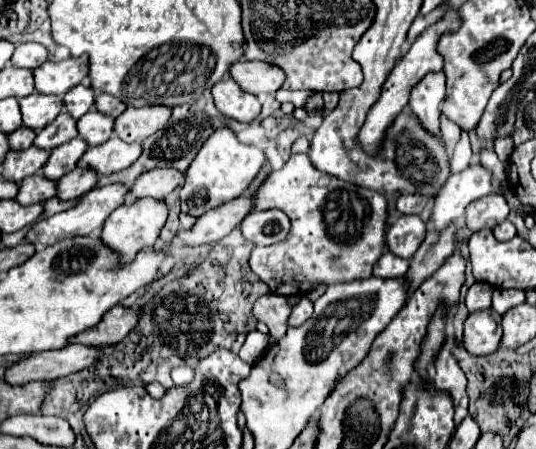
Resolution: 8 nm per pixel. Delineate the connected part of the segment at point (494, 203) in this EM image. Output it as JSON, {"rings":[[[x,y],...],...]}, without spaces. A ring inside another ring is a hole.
{"rings":[[[489,194],[467,206],[465,222],[473,232],[477,232],[501,224],[507,218],[507,214],[509,214],[509,206],[505,198],[501,194]]]}

